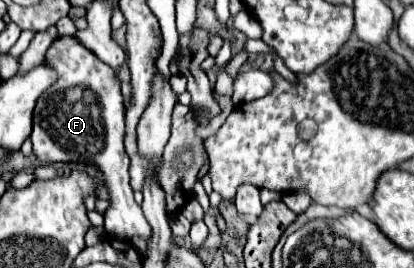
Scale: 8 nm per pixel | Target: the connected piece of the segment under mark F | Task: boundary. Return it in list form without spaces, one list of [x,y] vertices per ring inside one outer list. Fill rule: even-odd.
[[[57,38],[45,56],[45,66],[57,72],[57,82],[47,88],[33,110],[33,154],[43,164],[79,162],[97,166],[107,184],[111,206],[105,212],[105,232],[123,240],[133,236],[149,238],[149,224],[141,206],[133,198],[129,184],[129,156],[123,146],[125,108],[119,82],[113,80],[115,70],[89,52],[77,38]]]

